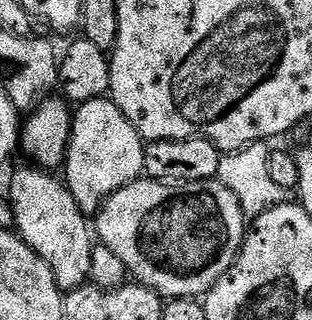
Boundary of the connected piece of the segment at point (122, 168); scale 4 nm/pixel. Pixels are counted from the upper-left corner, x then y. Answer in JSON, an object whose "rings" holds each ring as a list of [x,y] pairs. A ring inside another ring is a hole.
{"rings":[[[110,97],[82,103],[71,119],[71,143],[67,146],[65,185],[77,200],[77,208],[88,216],[98,215],[99,210],[121,188],[139,181],[144,173],[143,152],[145,140],[129,124],[129,120],[117,108]]]}

